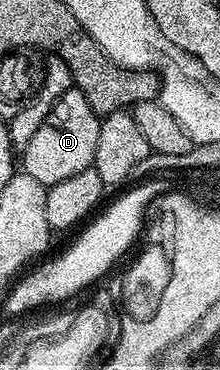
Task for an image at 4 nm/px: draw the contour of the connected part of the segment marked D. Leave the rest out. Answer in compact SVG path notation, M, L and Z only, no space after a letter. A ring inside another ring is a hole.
M76 88L64 91L50 106L44 123L40 123L32 143L20 153L21 172L32 175L41 185L52 186L80 175L80 171L91 168L96 155L96 143L100 135L100 117L92 111L88 99Z

